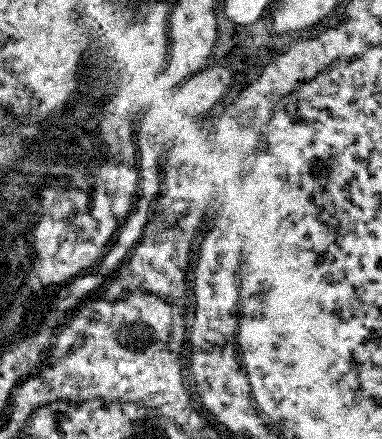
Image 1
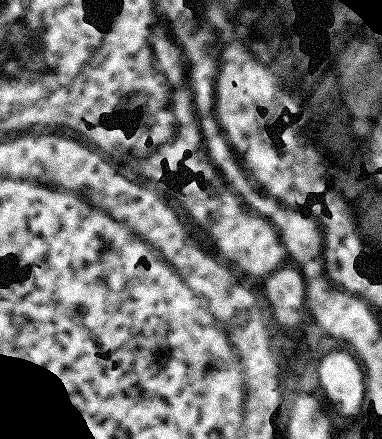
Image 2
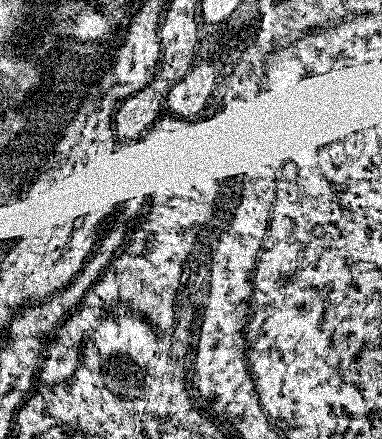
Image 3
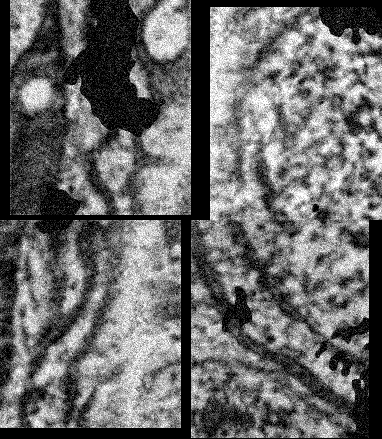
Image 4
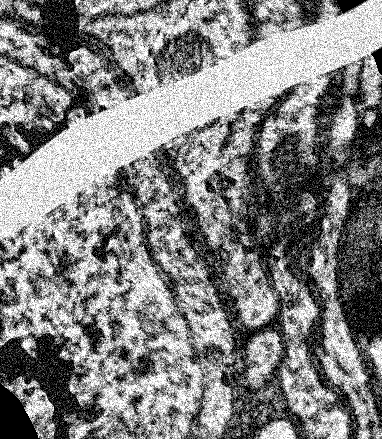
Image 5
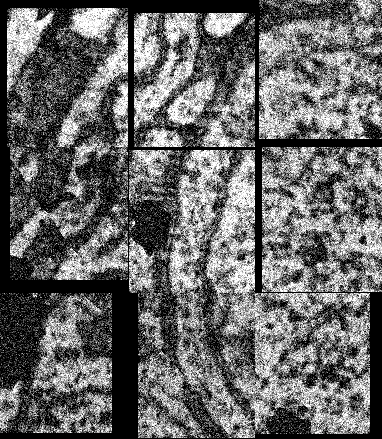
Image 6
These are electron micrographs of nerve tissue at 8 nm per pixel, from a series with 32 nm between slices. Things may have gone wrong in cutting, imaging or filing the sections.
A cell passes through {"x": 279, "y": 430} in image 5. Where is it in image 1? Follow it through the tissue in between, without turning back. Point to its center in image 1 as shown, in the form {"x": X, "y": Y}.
{"x": 246, "y": 0}

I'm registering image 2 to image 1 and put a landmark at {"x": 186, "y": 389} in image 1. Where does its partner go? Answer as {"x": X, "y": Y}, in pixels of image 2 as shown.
{"x": 58, "y": 128}

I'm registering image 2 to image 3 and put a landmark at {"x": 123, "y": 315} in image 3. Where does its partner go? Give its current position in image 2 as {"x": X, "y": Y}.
{"x": 166, "y": 134}

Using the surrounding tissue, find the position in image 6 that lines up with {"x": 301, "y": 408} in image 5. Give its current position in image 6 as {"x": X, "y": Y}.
{"x": 194, "y": 35}

